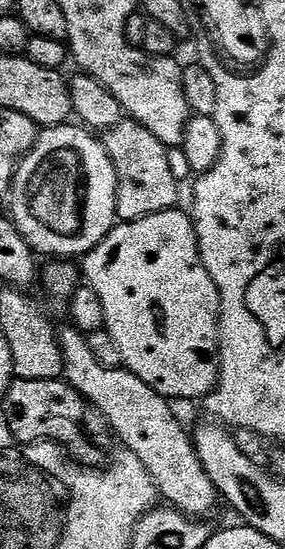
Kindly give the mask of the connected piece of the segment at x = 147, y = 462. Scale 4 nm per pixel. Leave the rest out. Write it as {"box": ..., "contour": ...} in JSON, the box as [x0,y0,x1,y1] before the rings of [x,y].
{"box":[58,324,220,516],"contour":[[[74,324],[58,330],[58,343],[62,349],[62,372],[64,380],[106,419],[109,429],[122,440],[121,445],[136,454],[144,468],[152,476],[161,497],[167,498],[169,505],[181,510],[187,516],[206,514],[220,502],[214,481],[204,472],[200,464],[198,449],[194,447],[191,431],[178,423],[171,403],[164,396],[140,380],[132,371],[122,366],[106,366],[96,360],[89,337],[81,334]]]}

